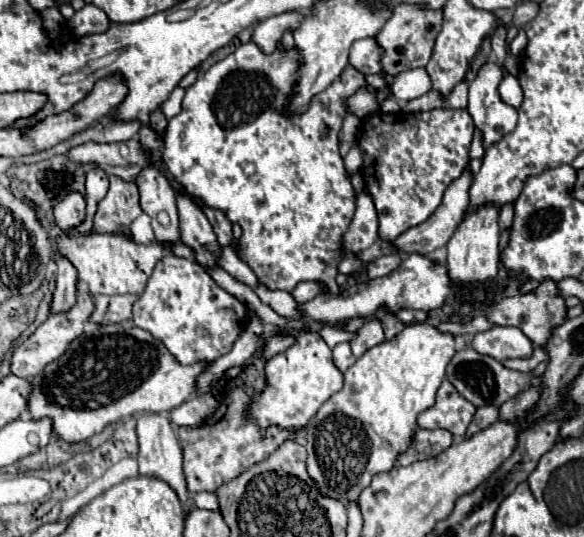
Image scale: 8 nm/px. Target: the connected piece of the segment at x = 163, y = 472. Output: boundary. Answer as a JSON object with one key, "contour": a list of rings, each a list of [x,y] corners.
{"contour":[[[141,413],[137,419],[137,437],[139,437],[139,475],[155,475],[167,481],[185,503],[189,497],[187,483],[183,481],[183,453],[175,437],[175,429],[167,413]]]}

